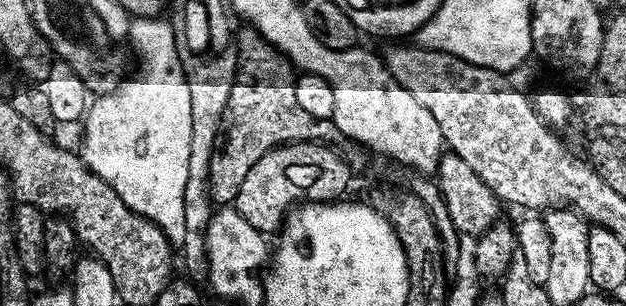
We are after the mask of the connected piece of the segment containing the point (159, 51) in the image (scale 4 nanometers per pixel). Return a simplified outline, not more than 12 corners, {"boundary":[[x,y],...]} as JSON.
{"boundary":[[138,17],[143,75],[84,116],[80,154],[184,241],[192,101],[174,33]]}

